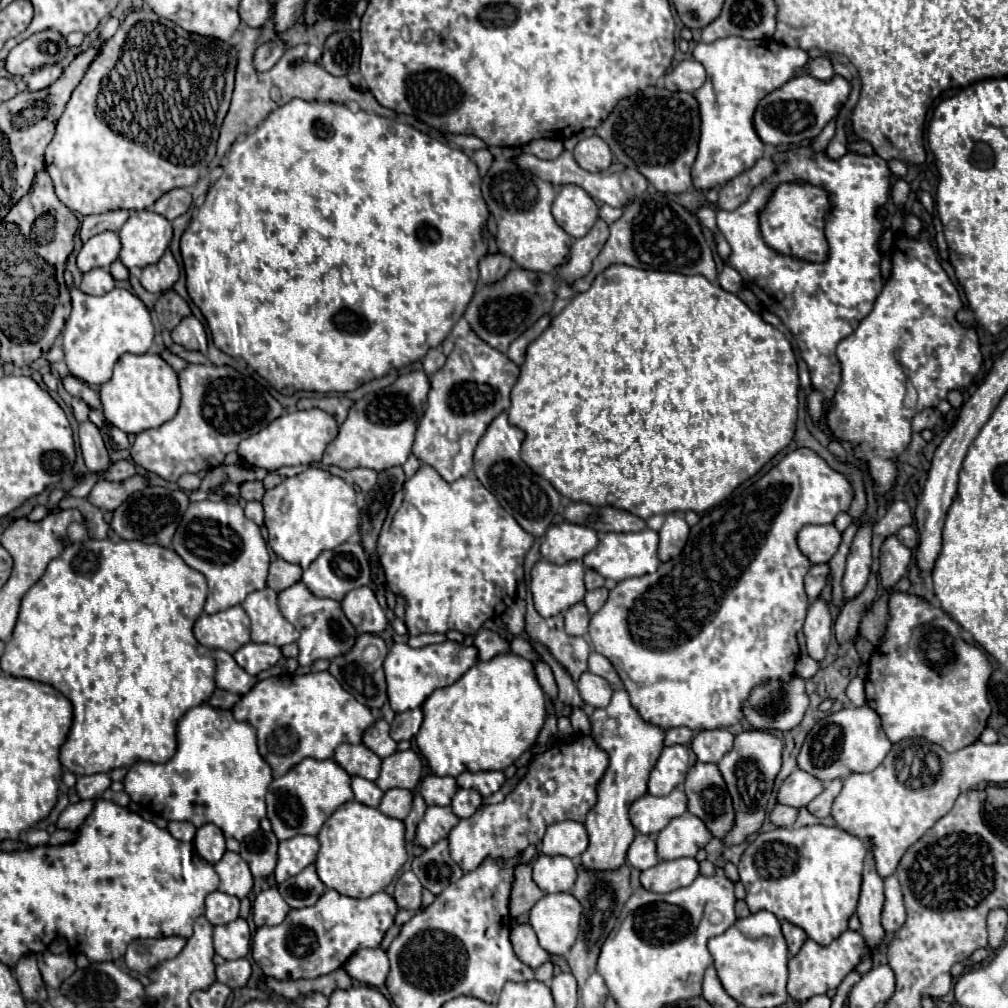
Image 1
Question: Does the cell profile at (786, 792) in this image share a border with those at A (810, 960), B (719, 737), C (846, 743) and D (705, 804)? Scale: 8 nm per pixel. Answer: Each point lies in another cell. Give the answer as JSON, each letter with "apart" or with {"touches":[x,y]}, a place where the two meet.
{"A":"apart","B":"apart","C":{"touches":[812,774]},"D":"apart"}

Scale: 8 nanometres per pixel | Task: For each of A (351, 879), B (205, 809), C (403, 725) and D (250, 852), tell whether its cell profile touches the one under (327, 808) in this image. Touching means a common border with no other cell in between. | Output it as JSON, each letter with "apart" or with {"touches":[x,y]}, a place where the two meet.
{"A":{"touches":[333,812]},"B":{"touches":[264,798]},"C":"apart","D":{"touches":[274,833]}}

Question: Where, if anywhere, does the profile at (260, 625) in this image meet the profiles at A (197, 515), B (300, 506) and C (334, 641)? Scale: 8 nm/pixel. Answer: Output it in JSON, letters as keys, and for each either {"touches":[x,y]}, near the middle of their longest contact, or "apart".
{"A":{"touches":[252,592]},"B":"apart","C":{"touches":[286,618]}}

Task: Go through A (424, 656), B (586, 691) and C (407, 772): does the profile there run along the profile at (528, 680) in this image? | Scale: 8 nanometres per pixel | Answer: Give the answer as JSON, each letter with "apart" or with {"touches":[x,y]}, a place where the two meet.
{"A":{"touches":[450,684]},"B":"apart","C":{"touches":[421,758]}}

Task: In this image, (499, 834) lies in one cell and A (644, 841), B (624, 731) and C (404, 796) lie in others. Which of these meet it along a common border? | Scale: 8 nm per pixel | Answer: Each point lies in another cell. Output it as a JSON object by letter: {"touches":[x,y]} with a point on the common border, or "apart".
{"A":"apart","B":{"touches":[601,775]},"C":"apart"}

